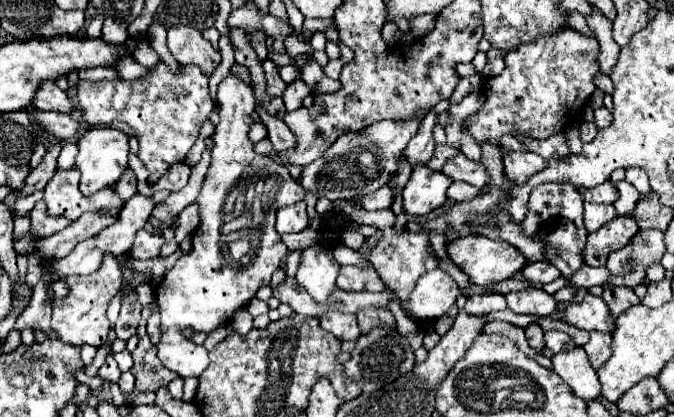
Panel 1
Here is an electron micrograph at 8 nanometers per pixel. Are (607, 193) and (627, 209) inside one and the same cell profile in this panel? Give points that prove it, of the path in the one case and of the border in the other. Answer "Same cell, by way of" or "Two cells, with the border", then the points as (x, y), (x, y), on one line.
Two cells, with the border (613, 204), (619, 199), (620, 195), (618, 189), (616, 188), (616, 185)

